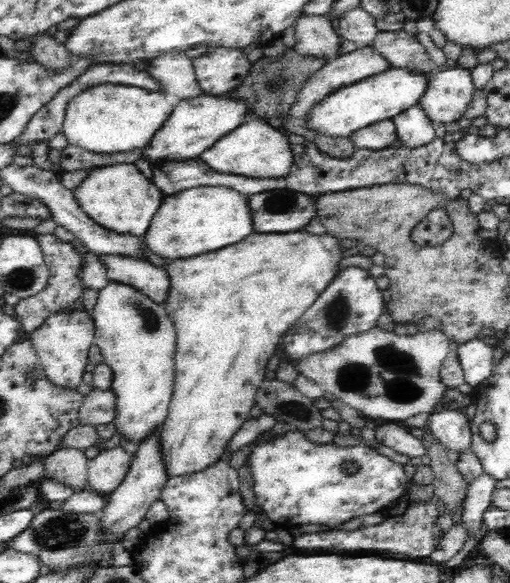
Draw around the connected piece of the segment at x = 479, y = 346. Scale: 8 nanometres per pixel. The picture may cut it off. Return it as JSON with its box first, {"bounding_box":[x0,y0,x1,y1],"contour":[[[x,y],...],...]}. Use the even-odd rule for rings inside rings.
{"bounding_box":[457,339,493,387],"contour":[[[473,339],[459,346],[457,354],[465,382],[478,387],[493,372],[493,348],[481,339]]]}

